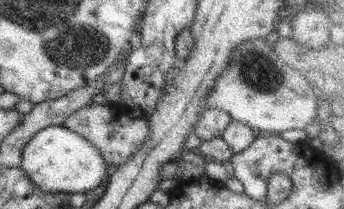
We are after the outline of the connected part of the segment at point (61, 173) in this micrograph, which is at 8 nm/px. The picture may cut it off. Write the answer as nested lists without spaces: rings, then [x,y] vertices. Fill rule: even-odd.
[[[49,125],[35,132],[23,146],[18,167],[45,193],[85,193],[103,181],[107,166],[98,149],[79,133],[63,125]]]

